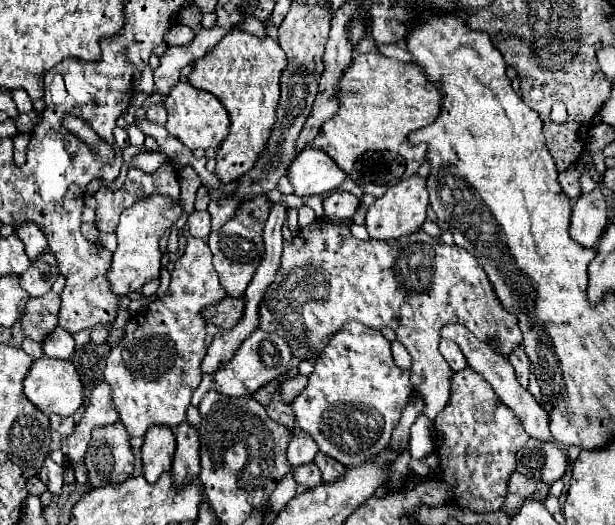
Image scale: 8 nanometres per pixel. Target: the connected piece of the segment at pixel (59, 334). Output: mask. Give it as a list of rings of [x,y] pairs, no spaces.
[[[55,328],[53,334],[49,334],[43,342],[43,352],[49,358],[61,358],[61,360],[69,360],[71,354],[75,352],[75,340],[73,336],[63,330],[63,328]]]

